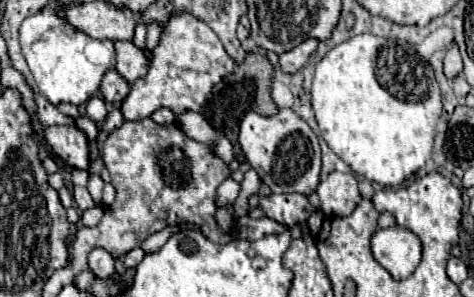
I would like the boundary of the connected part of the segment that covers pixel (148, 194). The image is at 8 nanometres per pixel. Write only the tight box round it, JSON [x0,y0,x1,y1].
[70,118,232,274]

